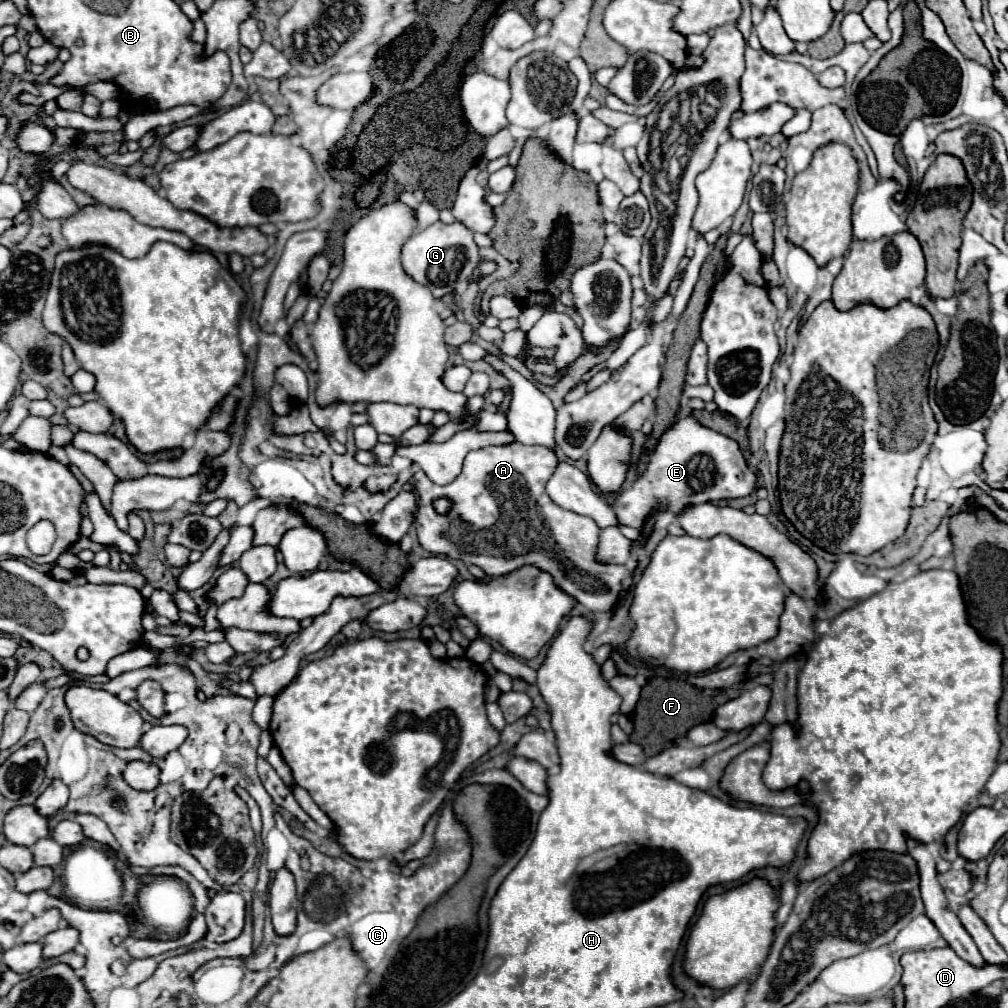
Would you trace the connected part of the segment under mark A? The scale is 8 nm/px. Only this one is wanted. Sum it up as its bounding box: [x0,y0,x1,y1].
[414,443,630,613]

